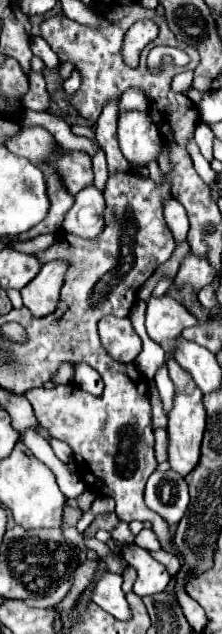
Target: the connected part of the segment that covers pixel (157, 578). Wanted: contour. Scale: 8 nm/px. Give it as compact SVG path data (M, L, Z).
M130 544L124 548L122 556L130 566L138 570L138 578L134 582L134 592L138 596L150 596L150 594L164 592L164 588L170 582L170 574L158 560L150 556L148 550L138 548L136 544Z

